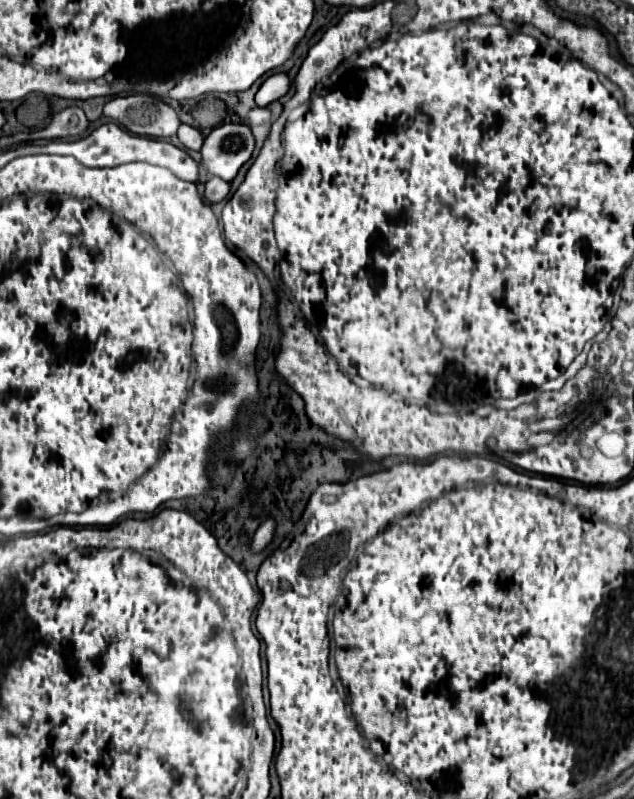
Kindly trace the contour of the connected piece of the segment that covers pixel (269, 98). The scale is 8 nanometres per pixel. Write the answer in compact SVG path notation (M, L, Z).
M287 73L269 75L269 77L263 81L263 85L259 87L259 91L257 91L257 95L255 95L255 103L257 103L259 107L267 107L269 103L273 103L273 101L281 99L283 95L287 95L289 87L291 87L291 81L289 81Z

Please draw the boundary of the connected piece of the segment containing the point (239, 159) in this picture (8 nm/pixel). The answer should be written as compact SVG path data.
M221 125L211 131L205 139L201 155L203 165L211 175L217 175L225 181L233 181L239 169L251 159L255 149L253 133L247 125Z

